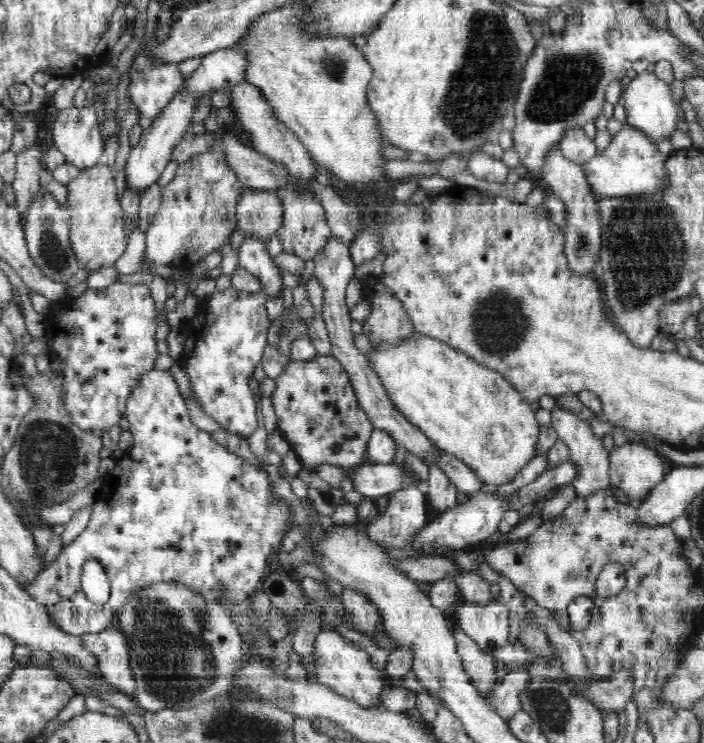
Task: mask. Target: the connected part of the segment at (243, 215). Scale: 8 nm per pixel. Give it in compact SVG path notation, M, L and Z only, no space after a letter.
M244 187L239 194L236 219L238 219L237 230L243 230L246 236L269 240L274 235L282 222L284 222L284 204L272 191L254 190Z

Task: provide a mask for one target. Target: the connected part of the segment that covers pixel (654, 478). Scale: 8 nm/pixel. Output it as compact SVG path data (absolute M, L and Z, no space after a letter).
M626 442L609 453L610 480L631 499L644 500L666 476L660 453L646 444Z

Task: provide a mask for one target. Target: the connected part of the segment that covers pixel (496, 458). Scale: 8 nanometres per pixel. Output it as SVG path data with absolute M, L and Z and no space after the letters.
M415 333L415 336L407 342L400 345L385 345L386 348L373 349L368 355L368 363L375 370L375 373L382 380L382 384L398 409L414 426L420 427L420 430L439 448L448 454L454 455L456 458L463 460L466 466L469 466L476 476L479 476L480 481L484 485L494 485L500 487L514 480L514 476L536 457L536 444L538 444L538 434L540 424L535 417L535 412L530 406L531 401L527 401L499 372L490 370L481 364L478 364L474 359L464 355L464 353L456 351L448 344L444 344L432 337L426 337L426 334Z

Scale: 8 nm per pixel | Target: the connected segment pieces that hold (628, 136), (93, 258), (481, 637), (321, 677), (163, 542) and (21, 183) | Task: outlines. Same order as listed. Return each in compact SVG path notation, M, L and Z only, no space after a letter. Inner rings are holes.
M626 124L616 136L612 137L606 149L597 150L596 156L581 166L591 190L601 197L641 196L666 190L670 179L666 173L665 161L666 157L661 156L656 143L652 142L643 130Z
M108 165L92 166L80 171L66 187L69 204L64 205L64 208L69 210L71 246L82 268L93 273L100 268L114 267L116 260L125 254L129 242L125 213L121 200L118 200L114 173Z
M498 599L488 604L466 602L455 606L458 627L490 654L508 642L509 608Z
M324 628L316 636L314 644L314 670L319 684L329 686L336 695L340 695L364 709L383 708L380 694L390 681L385 679L384 672L372 664L369 654L352 643L332 628Z
M153 368L144 372L138 386L132 390L128 402L126 402L125 418L128 420L130 427L129 431L134 438L133 446L120 457L118 466L122 470L126 470L128 474L128 480L114 480L114 486L112 486L112 494L122 494L122 496L110 496L110 492L106 496L95 496L95 503L93 504L92 512L89 518L88 526L79 534L70 544L67 544L58 554L56 560L51 562L45 567L32 584L26 586L26 591L30 593L30 596L34 600L43 604L52 621L56 623L57 627L64 629L64 632L70 633L74 636L82 636L88 633L102 632L104 629L113 626L112 618L114 614L126 606L128 602L128 596L134 592L134 590L142 590L146 586L152 586L152 584L158 584L158 582L175 582L176 584L183 584L186 588L191 588L198 596L201 596L208 604L218 599L226 599L230 603L241 603L248 597L253 596L262 583L263 577L268 572L267 561L270 554L281 549L281 542L284 535L295 526L292 522L293 514L290 510L290 505L284 502L284 499L277 493L273 492L273 485L270 486L268 479L268 473L259 465L252 465L242 457L238 457L234 453L230 453L224 447L218 443L212 441L210 433L202 431L192 423L190 414L186 410L184 402L184 396L179 393L176 381L172 378L167 370L154 370ZM94 558L97 560L106 571L108 578L110 579L111 591L109 599L104 604L98 604L92 602L82 590L81 587L81 572L82 566L86 560Z
M30 145L17 154L17 171L12 182L16 198L16 208L22 216L22 226L24 228L24 216L30 210L30 204L34 197L37 197L41 184L38 174L40 174L40 158L42 152L40 146Z

